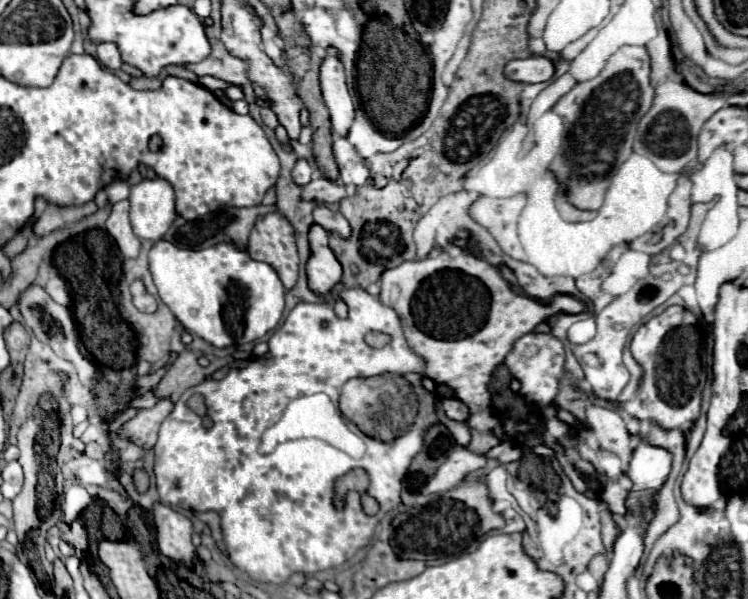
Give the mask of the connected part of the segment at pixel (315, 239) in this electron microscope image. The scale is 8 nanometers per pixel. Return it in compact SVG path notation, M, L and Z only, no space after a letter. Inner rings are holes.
M313 223L309 229L309 243L311 243L311 259L307 261L307 275L309 283L315 293L325 295L339 279L341 279L341 265L335 259L333 251L327 245L327 231Z

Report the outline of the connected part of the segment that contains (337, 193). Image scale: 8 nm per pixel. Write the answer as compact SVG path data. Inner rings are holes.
M321 175L307 183L307 187L303 189L303 197L309 201L317 201L317 203L337 203L349 197L349 191L339 181L333 181Z

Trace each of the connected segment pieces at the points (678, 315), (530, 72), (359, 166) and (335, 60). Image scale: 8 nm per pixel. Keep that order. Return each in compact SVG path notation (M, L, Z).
M681 305L667 307L635 331L631 353L643 367L643 379L637 397L625 409L637 419L651 419L665 429L689 429L699 417L701 393L707 381L707 349L699 317Z
M543 55L515 59L505 67L505 75L511 81L521 81L521 83L543 83L543 81L549 81L553 73L555 73L553 61Z
M335 139L333 141L333 153L335 153L335 161L339 167L339 179L345 185L365 185L365 181L369 179L367 175L367 165L365 159L359 155L359 151L347 141L347 139Z
M327 47L321 63L321 91L325 105L331 113L333 131L345 135L353 123L355 107L345 85L345 71L341 63L341 51L337 47Z

